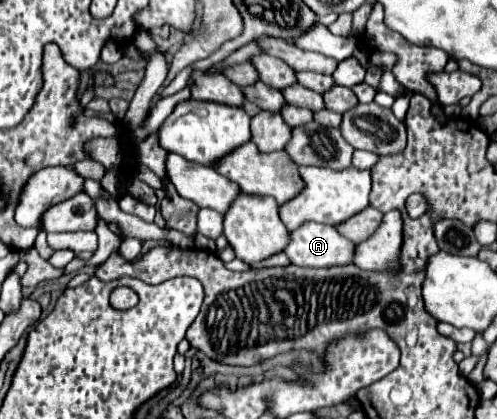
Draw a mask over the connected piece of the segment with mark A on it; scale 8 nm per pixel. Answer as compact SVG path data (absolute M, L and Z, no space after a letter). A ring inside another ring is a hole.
M304 223L290 233L292 241L284 249L292 265L298 267L336 267L354 263L356 245L342 237L334 227L322 223Z

